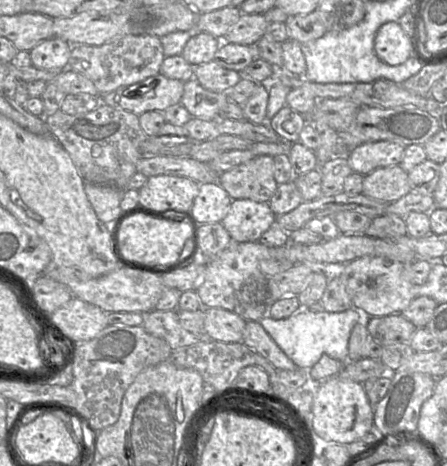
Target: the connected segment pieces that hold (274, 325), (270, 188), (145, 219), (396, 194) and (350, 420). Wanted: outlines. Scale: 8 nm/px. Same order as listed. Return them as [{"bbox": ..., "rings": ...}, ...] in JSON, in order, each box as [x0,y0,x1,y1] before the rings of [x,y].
[{"bbox":[259,307,364,370],"rings":[[[354,307],[342,312],[312,312],[300,309],[287,318],[276,320],[264,316],[259,322],[297,368],[308,370],[322,355],[328,355],[343,363],[347,362],[351,331],[356,323],[362,321],[363,317],[364,311]]]},{"bbox":[217,156,278,202],"rings":[[[256,156],[219,174],[217,182],[232,200],[250,199],[256,202],[269,202],[278,186],[274,179],[273,157]]]},{"bbox":[118,214,192,269],"rings":[[[135,214],[125,219],[118,232],[118,252],[121,260],[128,266],[147,269],[168,269],[185,258],[192,249],[188,240],[191,225],[186,221],[173,222],[156,219],[144,214]]]},{"bbox":[362,165,410,203],"rings":[[[400,165],[377,168],[364,176],[362,194],[393,203],[410,192],[408,172]]]},{"bbox":[312,376,374,444],"rings":[[[332,376],[318,382],[312,403],[313,429],[324,442],[350,444],[374,430],[374,405],[370,404],[362,383]]]}]

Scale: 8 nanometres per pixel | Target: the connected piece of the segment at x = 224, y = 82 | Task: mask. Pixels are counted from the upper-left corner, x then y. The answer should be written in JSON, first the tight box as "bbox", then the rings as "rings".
{"bbox":[194,60,240,92],"rings":[[[214,60],[194,67],[194,79],[213,92],[225,92],[234,87],[240,80],[237,71],[227,69]]]}

